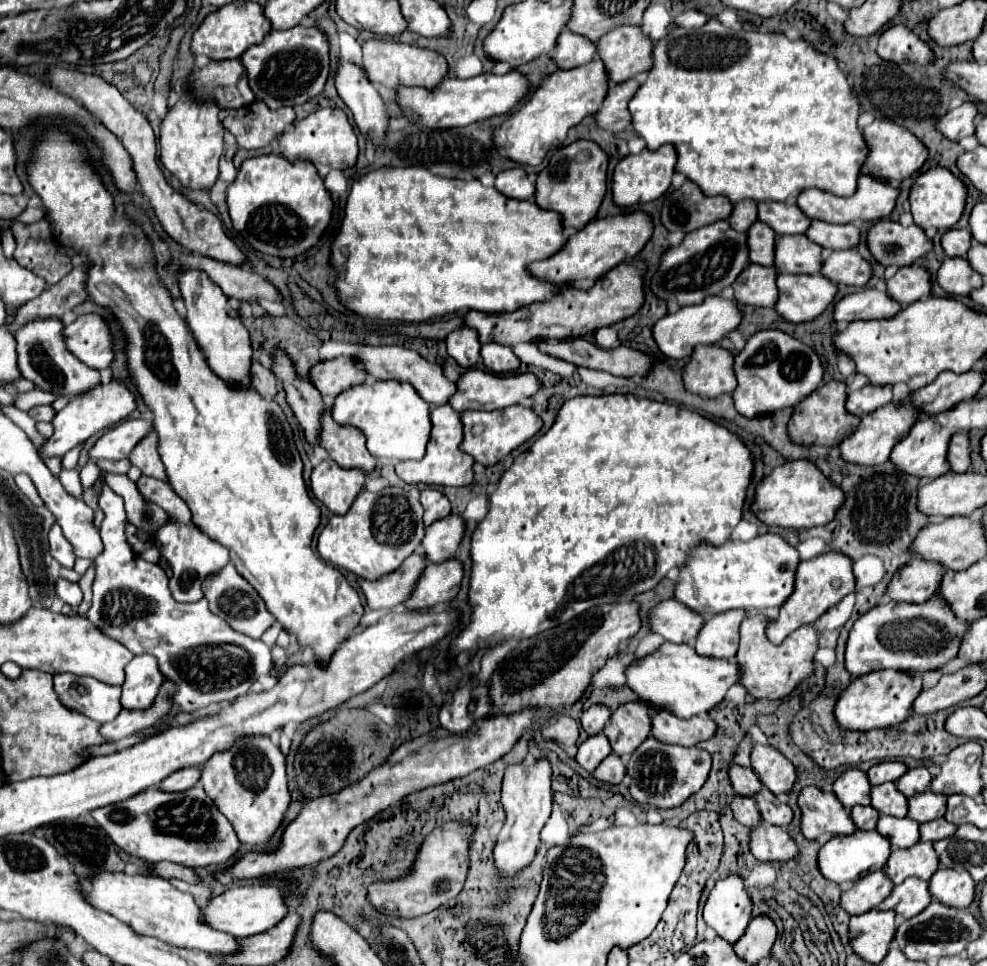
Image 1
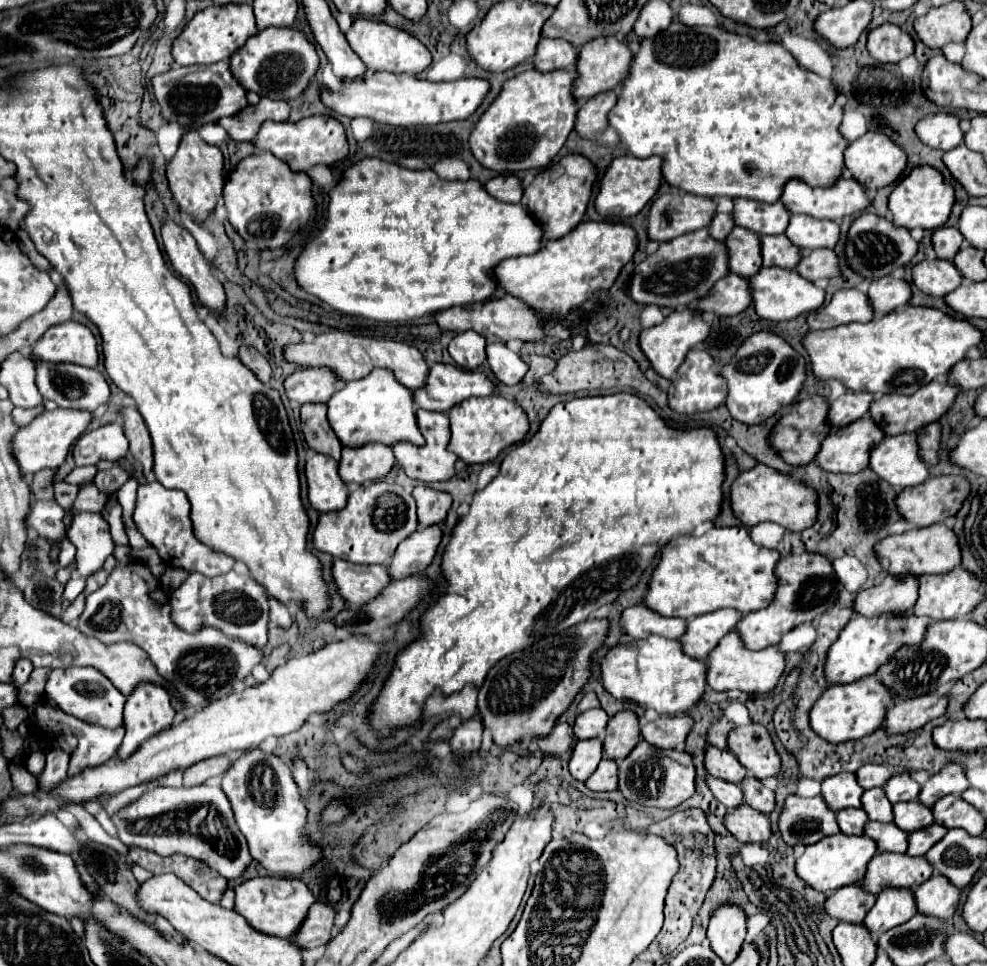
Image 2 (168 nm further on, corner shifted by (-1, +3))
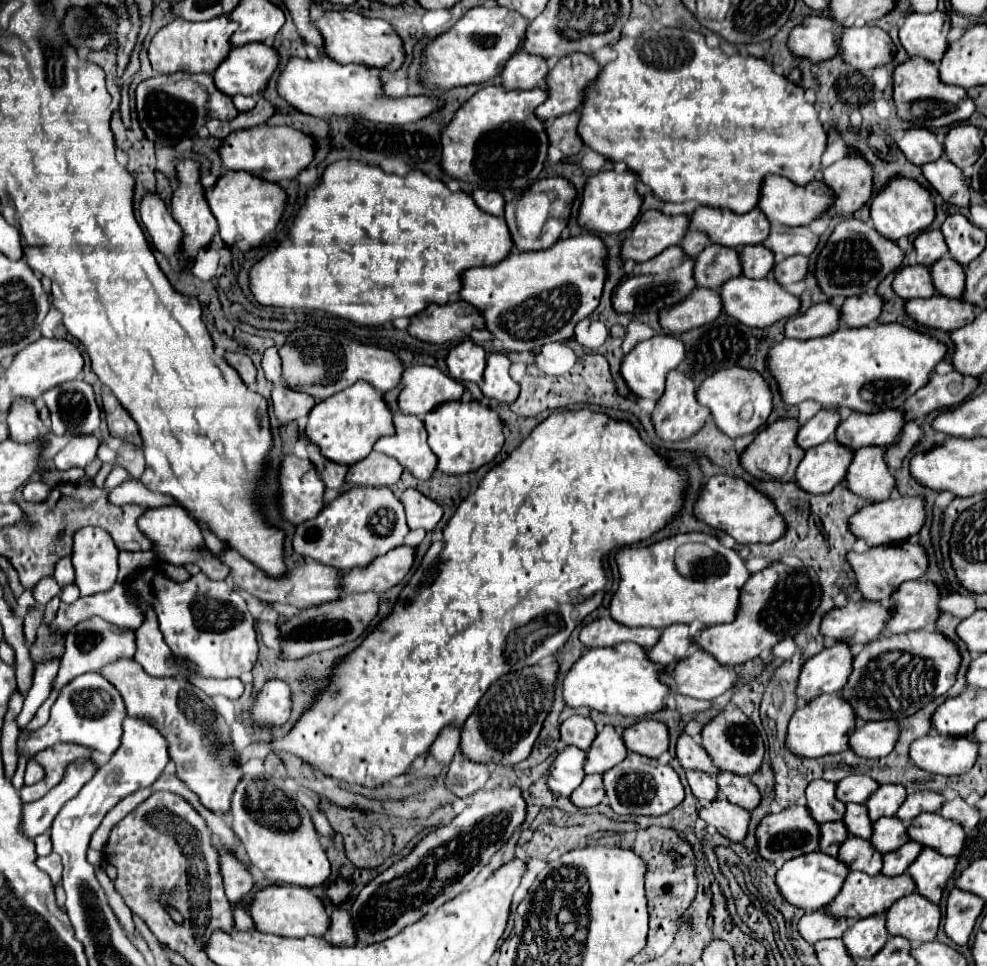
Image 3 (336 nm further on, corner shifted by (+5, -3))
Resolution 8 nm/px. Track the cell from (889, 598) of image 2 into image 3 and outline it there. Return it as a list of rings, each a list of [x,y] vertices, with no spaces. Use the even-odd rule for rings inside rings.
[[[859,598],[827,612],[821,622],[821,632],[835,640],[847,640],[855,650],[861,650],[867,642],[881,636],[885,622],[889,622],[889,606]]]

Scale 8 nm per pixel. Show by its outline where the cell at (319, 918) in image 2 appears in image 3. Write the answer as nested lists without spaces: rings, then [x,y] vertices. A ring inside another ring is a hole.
[[[339,908],[333,910],[325,940],[333,942],[333,946],[355,946],[355,930],[351,924],[349,912]]]

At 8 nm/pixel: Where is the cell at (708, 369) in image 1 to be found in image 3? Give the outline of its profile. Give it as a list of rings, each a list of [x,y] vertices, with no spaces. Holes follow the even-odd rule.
[[[671,370],[669,376],[667,376],[665,394],[657,400],[657,406],[651,414],[653,426],[659,434],[659,438],[663,438],[663,440],[683,440],[683,438],[695,434],[697,430],[701,430],[707,416],[709,416],[709,410],[705,410],[705,406],[701,406],[697,402],[695,382],[687,374],[683,374],[681,370]]]

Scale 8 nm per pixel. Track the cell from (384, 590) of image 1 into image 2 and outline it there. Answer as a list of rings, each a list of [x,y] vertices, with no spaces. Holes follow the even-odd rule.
[[[333,560],[333,580],[337,586],[337,594],[347,604],[365,604],[373,600],[381,588],[385,588],[391,578],[387,576],[383,566],[363,566],[351,564],[347,560]]]

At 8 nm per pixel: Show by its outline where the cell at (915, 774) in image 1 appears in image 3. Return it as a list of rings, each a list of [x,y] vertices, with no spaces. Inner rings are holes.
[[[885,784],[879,786],[875,794],[869,796],[865,806],[869,808],[869,818],[875,822],[881,816],[893,816],[903,802],[905,802],[905,788]]]

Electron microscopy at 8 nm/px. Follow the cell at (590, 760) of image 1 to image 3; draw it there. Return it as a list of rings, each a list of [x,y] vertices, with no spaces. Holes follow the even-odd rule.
[[[567,746],[553,762],[553,770],[547,782],[549,790],[553,794],[571,796],[585,778],[585,758],[587,752],[577,750],[577,746]]]

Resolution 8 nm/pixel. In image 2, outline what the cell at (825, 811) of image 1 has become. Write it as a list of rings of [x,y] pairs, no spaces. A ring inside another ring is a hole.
[[[791,794],[779,816],[779,832],[789,846],[809,846],[825,836],[837,834],[839,826],[835,824],[835,812],[823,804],[821,796],[799,798]]]

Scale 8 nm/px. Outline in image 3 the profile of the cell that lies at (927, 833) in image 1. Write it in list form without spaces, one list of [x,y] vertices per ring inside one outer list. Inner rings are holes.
[[[907,842],[899,850],[885,854],[881,874],[885,874],[885,876],[903,874],[909,868],[909,862],[913,862],[913,858],[917,858],[917,854],[921,854],[921,850],[923,850],[923,846],[917,846],[917,842]]]

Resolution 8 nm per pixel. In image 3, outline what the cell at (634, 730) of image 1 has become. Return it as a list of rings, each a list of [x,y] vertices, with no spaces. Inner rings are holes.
[[[605,726],[597,738],[593,740],[587,762],[585,762],[585,774],[603,774],[623,762],[627,756],[627,746],[621,742],[621,736],[615,732],[613,726]]]

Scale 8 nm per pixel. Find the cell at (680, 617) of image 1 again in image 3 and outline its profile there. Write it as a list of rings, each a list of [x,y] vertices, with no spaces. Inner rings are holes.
[[[603,616],[599,620],[593,620],[587,624],[581,634],[581,642],[589,648],[593,646],[615,646],[619,642],[637,642],[639,646],[653,646],[657,638],[661,638],[659,630],[653,628],[629,628],[615,622],[611,616]]]

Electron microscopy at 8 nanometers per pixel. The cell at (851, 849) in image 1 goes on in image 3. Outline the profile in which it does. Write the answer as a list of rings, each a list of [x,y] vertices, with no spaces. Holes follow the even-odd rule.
[[[815,850],[813,854],[803,854],[801,858],[791,858],[789,862],[785,862],[777,872],[777,886],[787,902],[803,910],[817,910],[827,906],[839,894],[847,874],[849,868],[839,858],[829,858],[829,854],[821,854],[821,850]]]

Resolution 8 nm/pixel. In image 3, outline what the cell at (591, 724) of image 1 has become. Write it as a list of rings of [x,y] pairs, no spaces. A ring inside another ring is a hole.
[[[571,716],[561,724],[561,742],[567,746],[573,744],[581,750],[589,750],[595,736],[595,722],[589,716]]]

